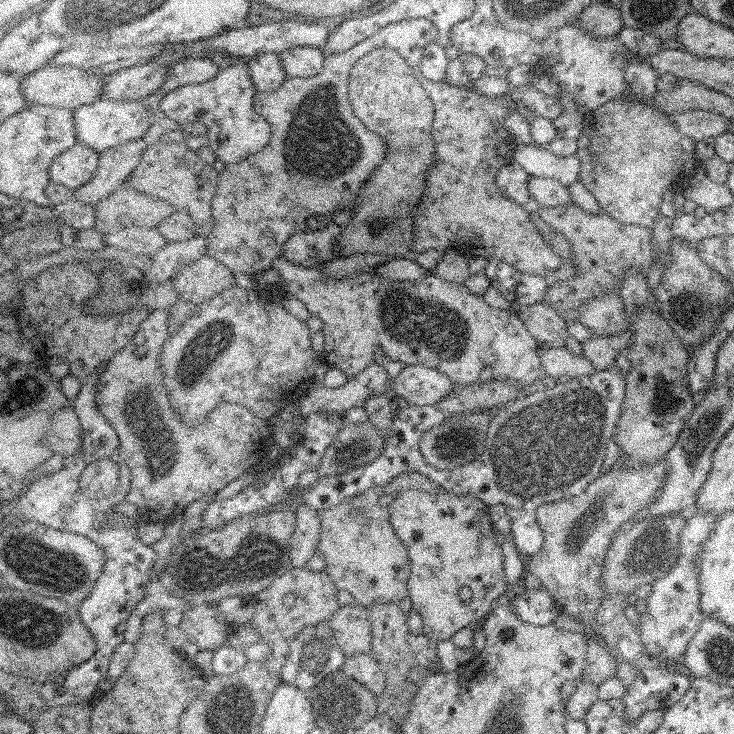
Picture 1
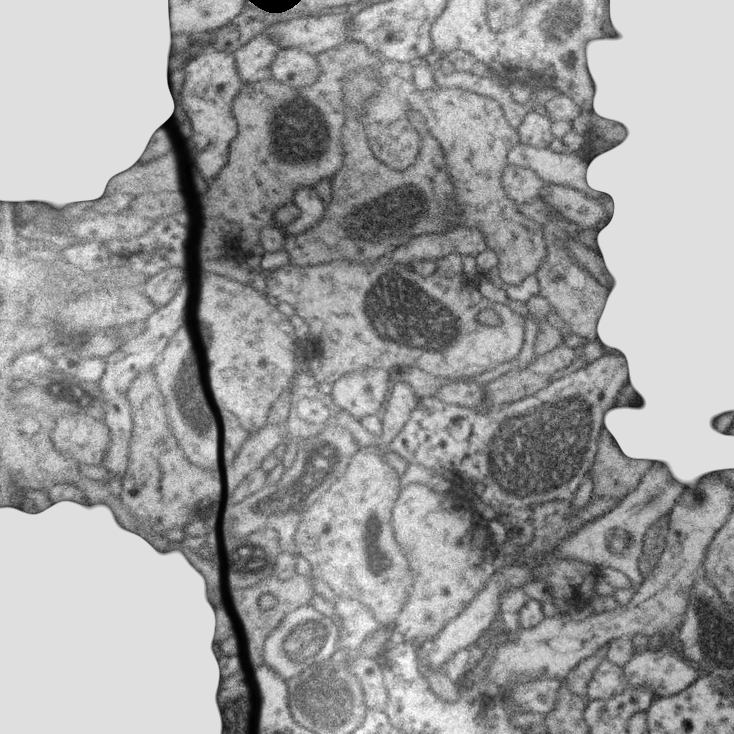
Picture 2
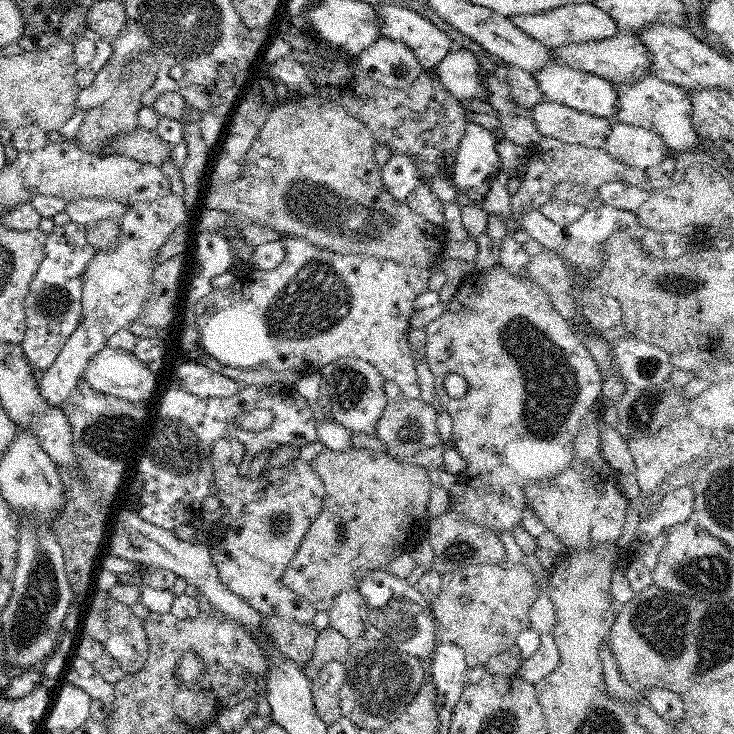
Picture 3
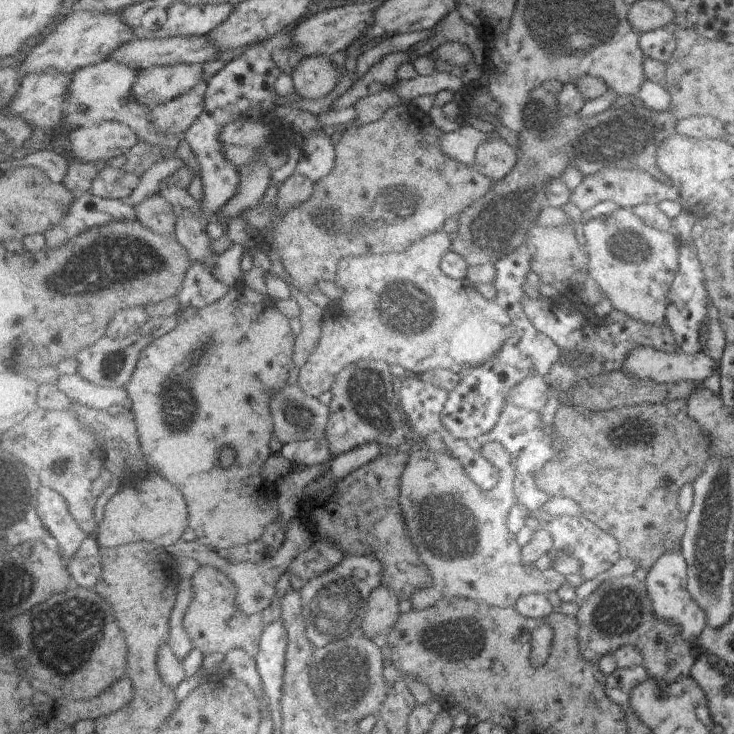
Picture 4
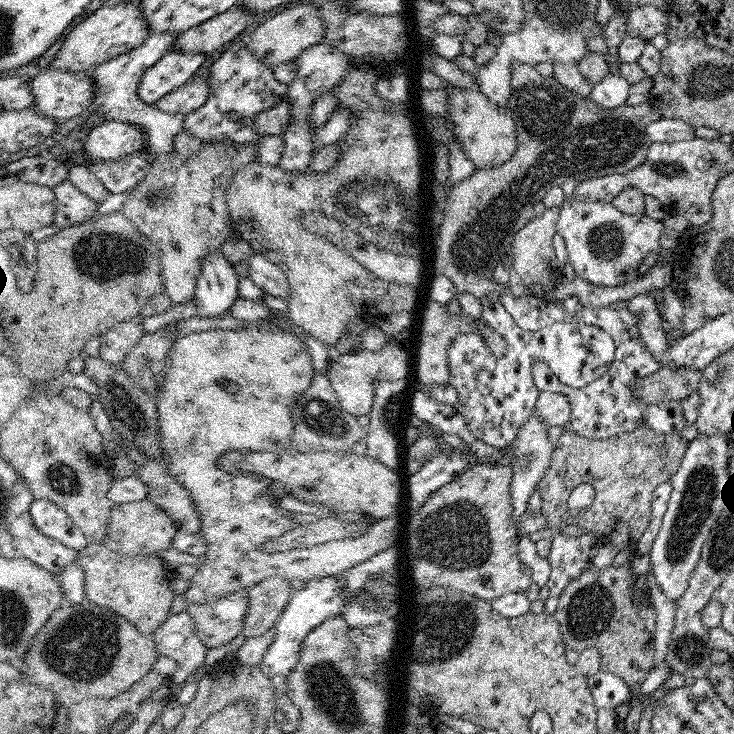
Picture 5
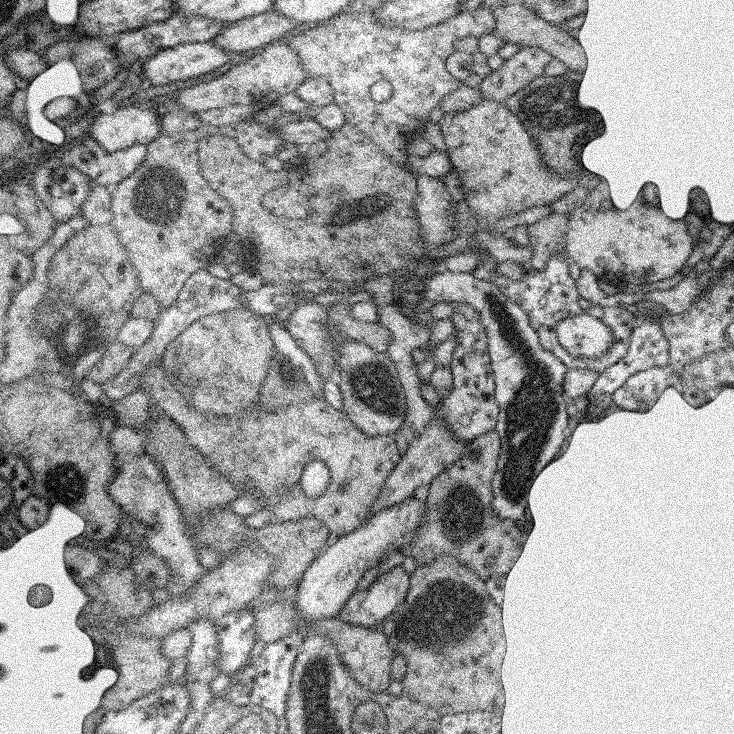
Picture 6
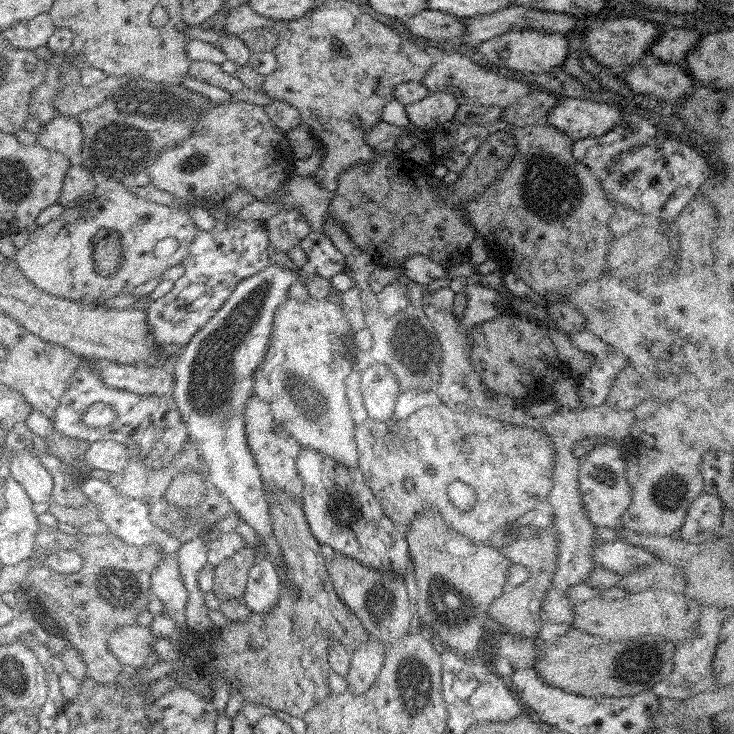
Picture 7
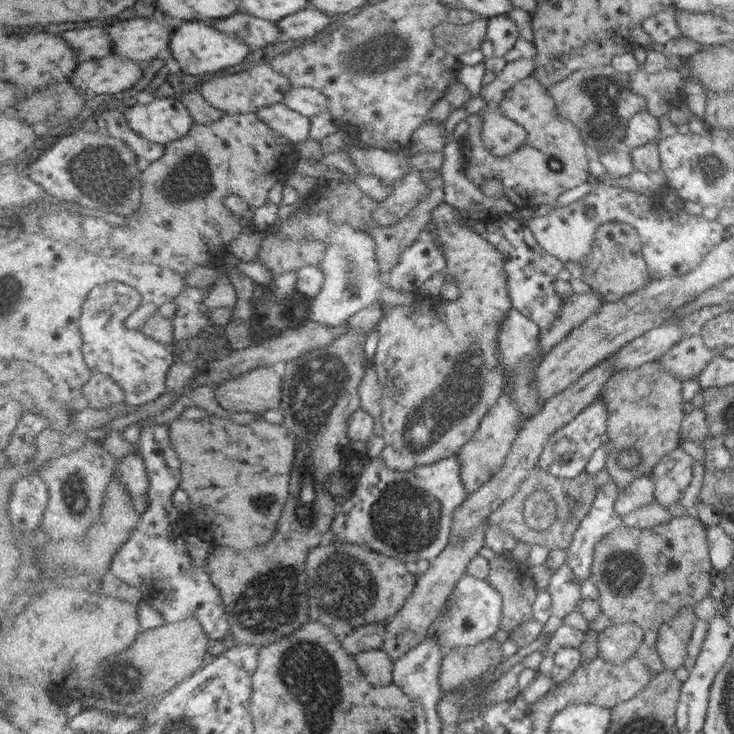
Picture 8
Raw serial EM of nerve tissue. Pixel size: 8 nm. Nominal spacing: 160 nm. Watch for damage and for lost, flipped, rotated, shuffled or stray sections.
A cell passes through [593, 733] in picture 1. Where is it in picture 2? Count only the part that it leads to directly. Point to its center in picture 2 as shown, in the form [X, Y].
[608, 719]

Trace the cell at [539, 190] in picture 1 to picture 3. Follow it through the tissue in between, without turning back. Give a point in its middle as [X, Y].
[114, 283]

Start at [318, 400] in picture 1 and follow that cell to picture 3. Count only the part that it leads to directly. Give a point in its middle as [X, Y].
[358, 400]

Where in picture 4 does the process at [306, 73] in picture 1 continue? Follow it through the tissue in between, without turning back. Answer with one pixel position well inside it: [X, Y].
[315, 77]

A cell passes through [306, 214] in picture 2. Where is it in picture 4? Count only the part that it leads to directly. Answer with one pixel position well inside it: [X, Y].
[317, 158]

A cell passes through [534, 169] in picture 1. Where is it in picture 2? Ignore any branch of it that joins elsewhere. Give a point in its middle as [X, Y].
[575, 171]

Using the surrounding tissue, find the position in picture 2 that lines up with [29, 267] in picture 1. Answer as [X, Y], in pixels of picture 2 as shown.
[47, 264]

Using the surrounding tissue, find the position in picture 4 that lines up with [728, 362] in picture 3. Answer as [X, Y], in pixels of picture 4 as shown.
[2, 363]

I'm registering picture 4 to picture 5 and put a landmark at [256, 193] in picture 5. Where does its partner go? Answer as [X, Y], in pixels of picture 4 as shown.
[253, 197]

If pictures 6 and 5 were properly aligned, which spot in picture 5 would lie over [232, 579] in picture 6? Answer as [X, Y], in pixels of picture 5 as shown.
[229, 573]

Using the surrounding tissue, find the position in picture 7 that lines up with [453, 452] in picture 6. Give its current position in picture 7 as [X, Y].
[299, 424]

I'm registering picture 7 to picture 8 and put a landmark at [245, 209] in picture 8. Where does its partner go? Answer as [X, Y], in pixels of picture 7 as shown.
[475, 196]

